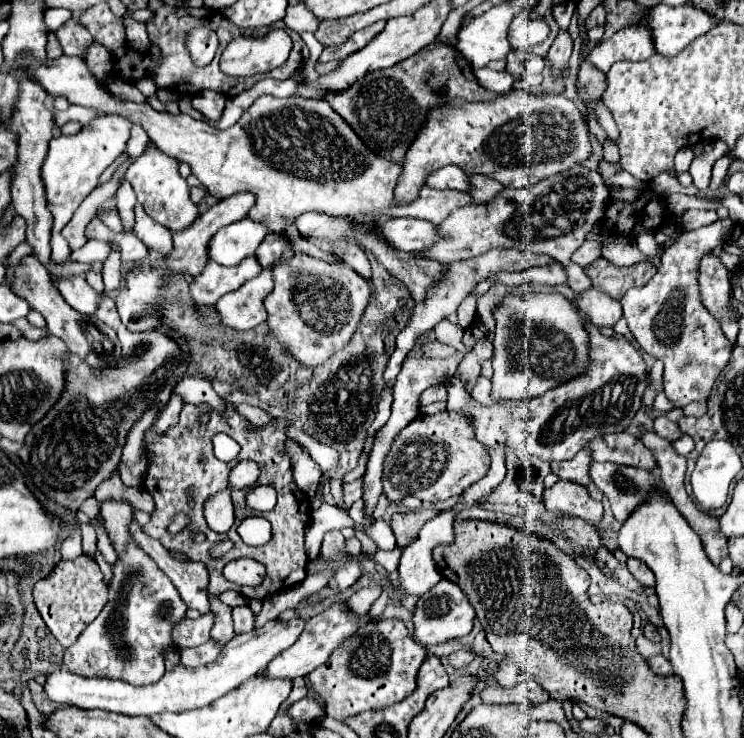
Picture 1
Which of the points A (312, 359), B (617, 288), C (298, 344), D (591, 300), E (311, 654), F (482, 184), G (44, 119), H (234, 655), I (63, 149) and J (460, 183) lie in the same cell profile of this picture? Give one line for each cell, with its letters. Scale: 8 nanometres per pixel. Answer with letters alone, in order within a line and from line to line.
A C
B
D
E
F
G
H
I
J

